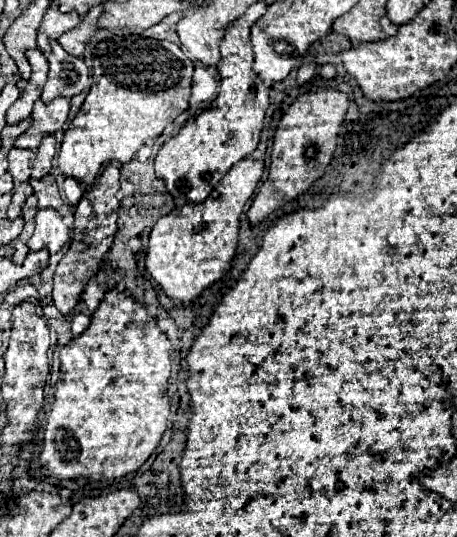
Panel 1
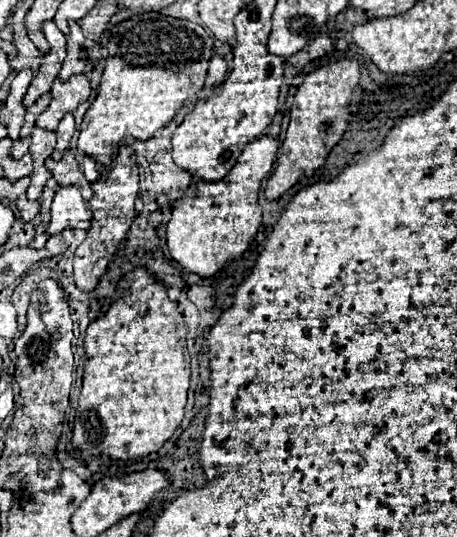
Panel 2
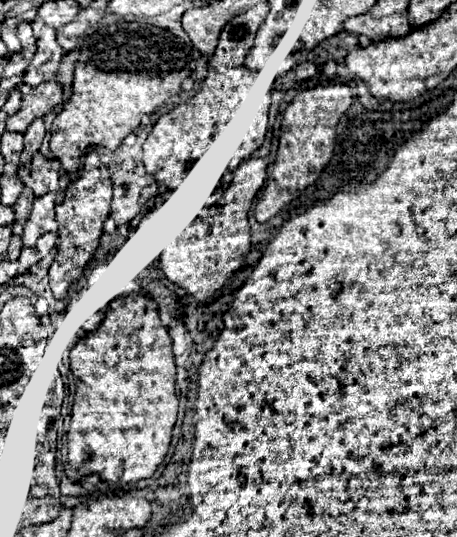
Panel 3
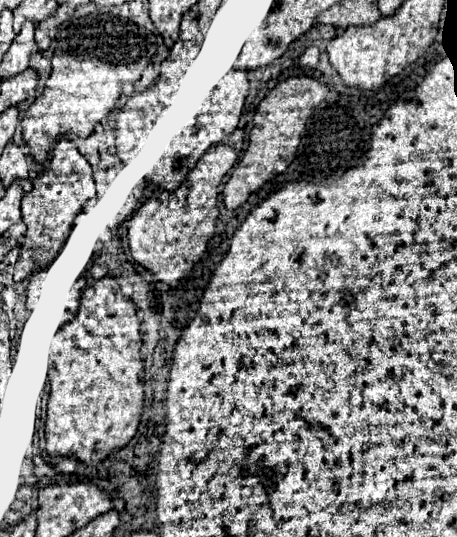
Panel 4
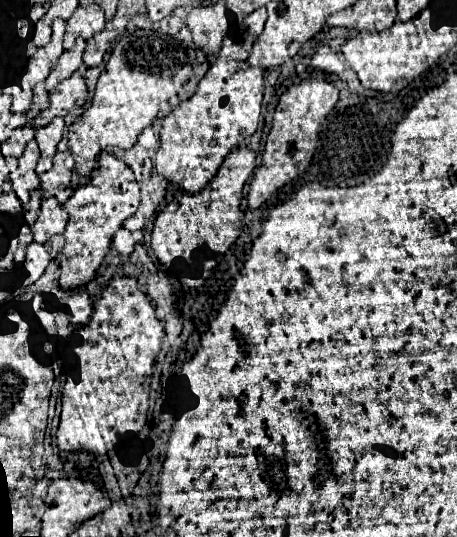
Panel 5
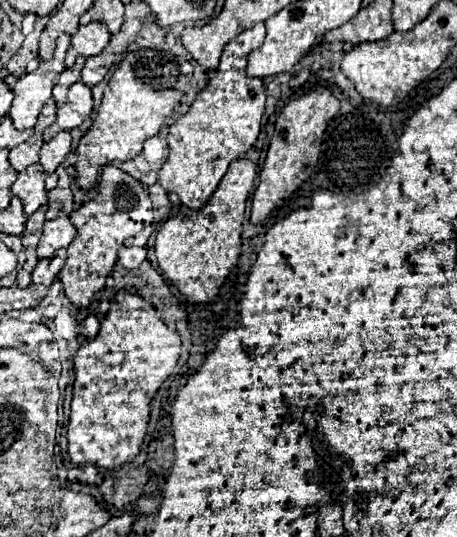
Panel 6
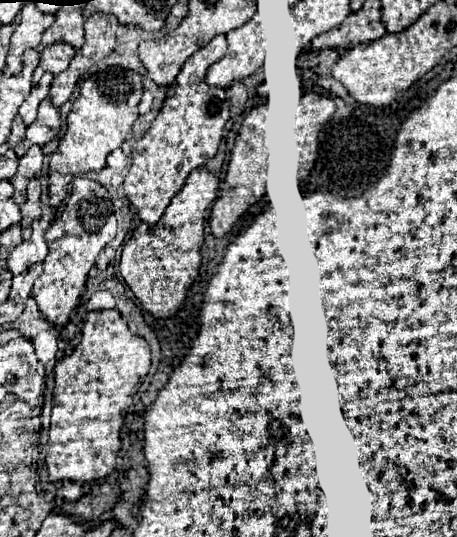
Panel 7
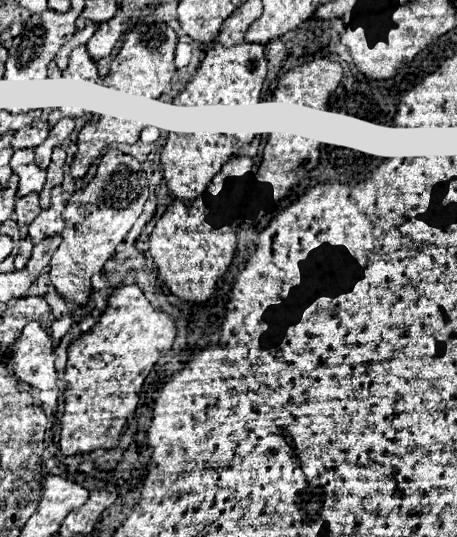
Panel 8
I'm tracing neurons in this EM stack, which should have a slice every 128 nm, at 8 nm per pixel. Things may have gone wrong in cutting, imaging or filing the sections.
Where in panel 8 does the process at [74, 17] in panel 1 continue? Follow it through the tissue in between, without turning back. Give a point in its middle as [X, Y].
[103, 9]

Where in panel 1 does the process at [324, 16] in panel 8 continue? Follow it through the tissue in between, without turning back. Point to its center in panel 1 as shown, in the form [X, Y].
[366, 22]

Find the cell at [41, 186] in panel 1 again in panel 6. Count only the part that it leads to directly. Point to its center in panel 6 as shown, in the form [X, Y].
[61, 199]

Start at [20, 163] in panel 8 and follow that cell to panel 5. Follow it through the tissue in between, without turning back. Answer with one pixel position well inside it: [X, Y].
[24, 180]

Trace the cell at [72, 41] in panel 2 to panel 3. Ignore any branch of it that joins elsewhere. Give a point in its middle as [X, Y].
[47, 61]

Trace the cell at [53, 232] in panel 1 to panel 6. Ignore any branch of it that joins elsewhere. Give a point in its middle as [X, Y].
[60, 233]

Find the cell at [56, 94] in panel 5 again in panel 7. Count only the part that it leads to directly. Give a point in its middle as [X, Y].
[48, 127]

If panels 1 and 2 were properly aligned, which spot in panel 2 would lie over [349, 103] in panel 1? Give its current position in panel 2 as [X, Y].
[365, 80]

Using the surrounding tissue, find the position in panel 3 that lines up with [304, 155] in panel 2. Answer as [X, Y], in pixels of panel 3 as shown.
[295, 182]

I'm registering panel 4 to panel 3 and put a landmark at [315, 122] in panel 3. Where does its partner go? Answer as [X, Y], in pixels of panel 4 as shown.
[292, 115]

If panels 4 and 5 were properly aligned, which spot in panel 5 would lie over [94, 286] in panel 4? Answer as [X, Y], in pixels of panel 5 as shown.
[112, 289]

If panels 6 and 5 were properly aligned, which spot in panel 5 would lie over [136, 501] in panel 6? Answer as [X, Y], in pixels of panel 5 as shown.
[126, 484]

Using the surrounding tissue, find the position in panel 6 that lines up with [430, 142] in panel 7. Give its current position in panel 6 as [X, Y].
[429, 141]

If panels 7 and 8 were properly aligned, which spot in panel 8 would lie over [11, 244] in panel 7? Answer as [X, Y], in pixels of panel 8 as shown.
[30, 214]

